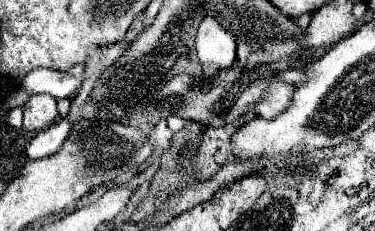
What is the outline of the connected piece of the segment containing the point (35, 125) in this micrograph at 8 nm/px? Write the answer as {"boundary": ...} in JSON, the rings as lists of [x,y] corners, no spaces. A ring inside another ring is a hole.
{"boundary":[[[48,94],[32,96],[22,106],[22,110],[24,110],[24,130],[28,130],[28,132],[44,130],[58,118],[56,100],[52,96],[48,96]]]}

